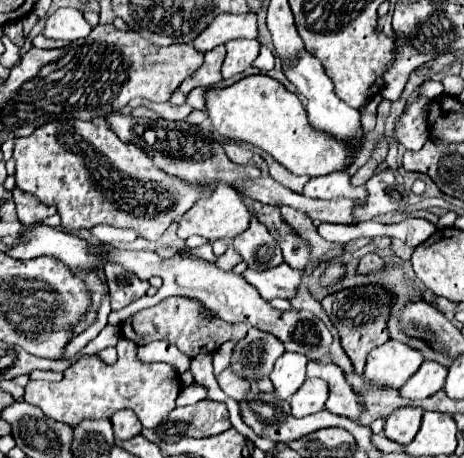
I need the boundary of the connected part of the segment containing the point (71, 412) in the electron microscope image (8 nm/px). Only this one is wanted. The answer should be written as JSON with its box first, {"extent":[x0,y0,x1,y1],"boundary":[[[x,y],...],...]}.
{"extent":[24,341,182,428],"boundary":[[[131,341],[131,358],[125,358],[123,366],[106,364],[98,358],[98,354],[82,356],[72,366],[64,370],[64,378],[60,382],[44,382],[30,380],[26,386],[24,400],[42,408],[46,416],[52,420],[78,426],[82,420],[110,420],[114,412],[122,408],[130,408],[136,412],[144,428],[158,428],[158,424],[172,412],[176,406],[176,398],[182,390],[182,382],[178,372],[162,362],[144,364],[137,358],[137,346]]]}

